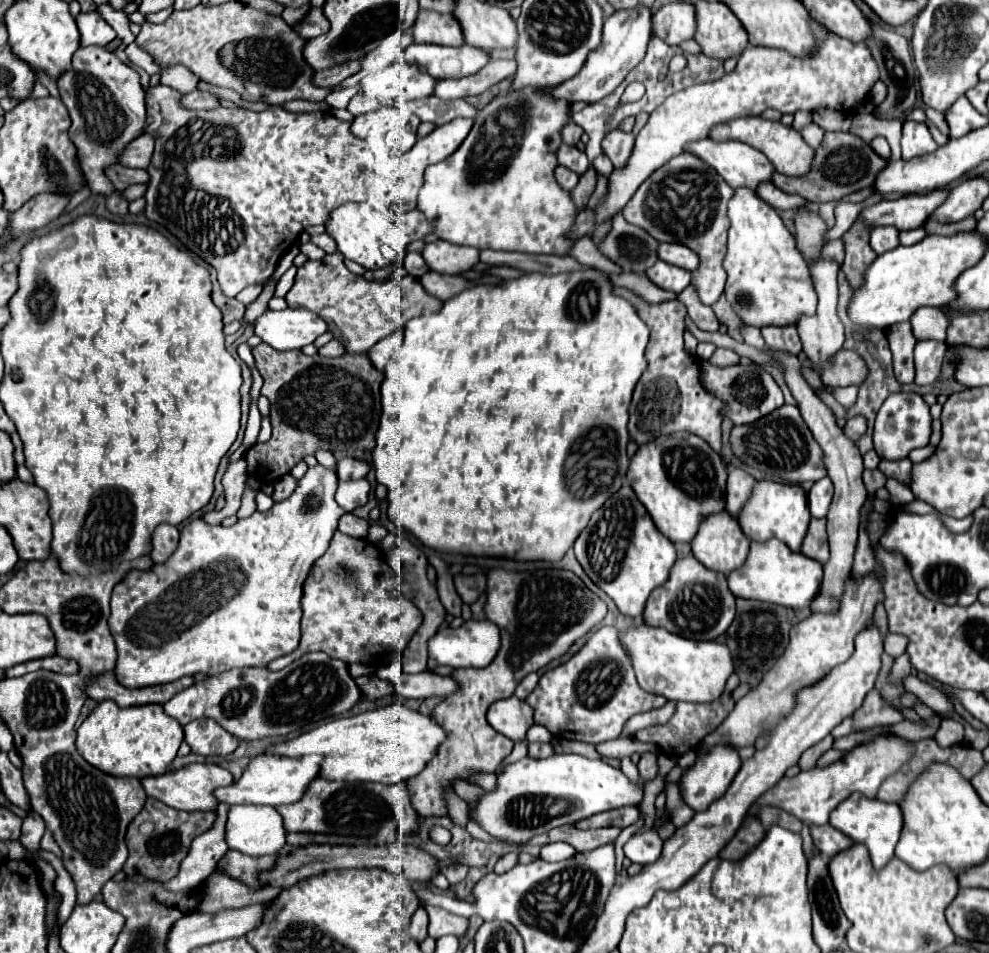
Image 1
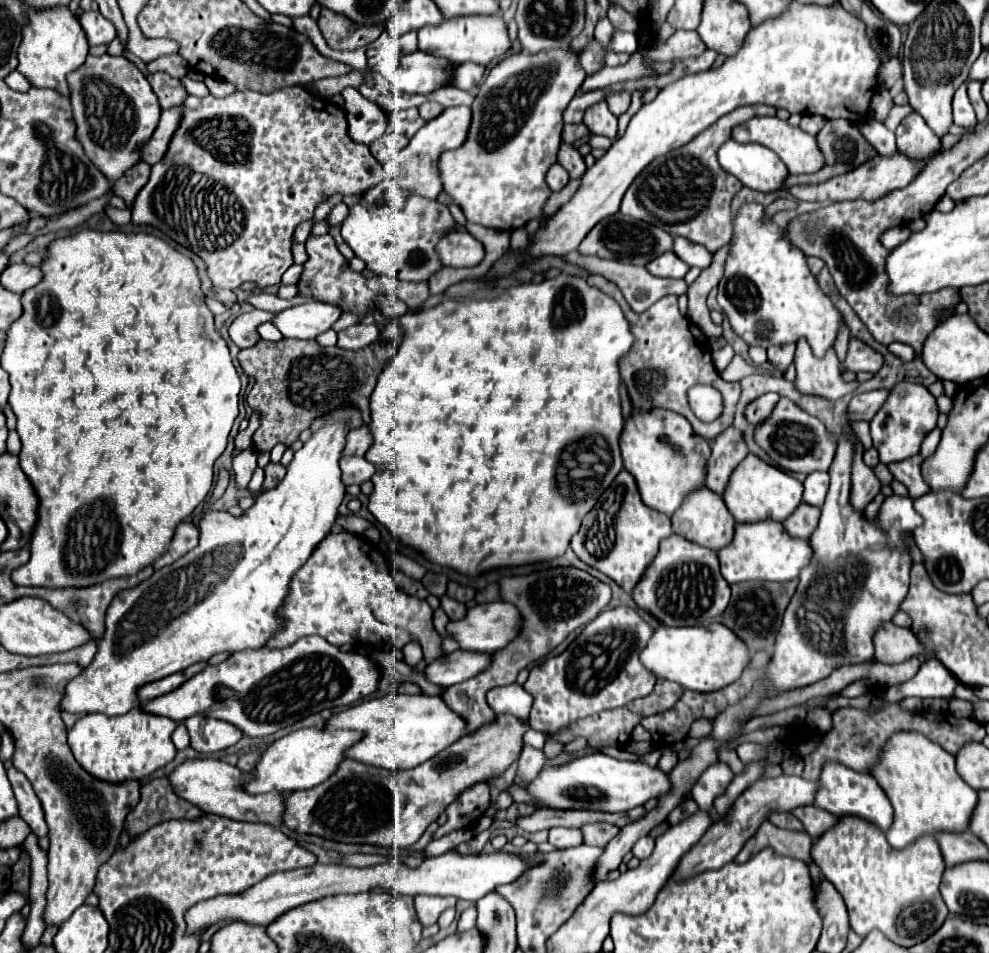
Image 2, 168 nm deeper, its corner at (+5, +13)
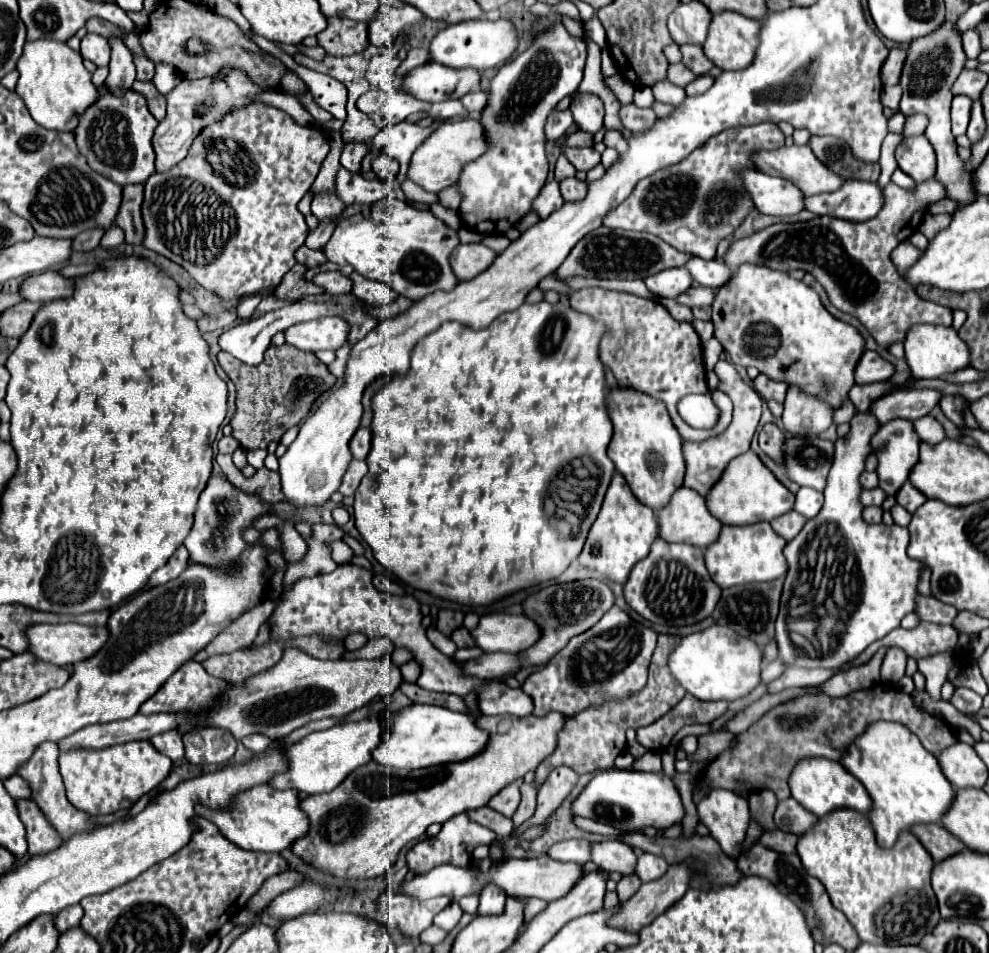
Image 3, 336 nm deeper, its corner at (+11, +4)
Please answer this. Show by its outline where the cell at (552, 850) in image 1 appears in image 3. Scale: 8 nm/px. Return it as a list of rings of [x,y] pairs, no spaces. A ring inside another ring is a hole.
[[[564,840],[550,846],[548,856],[560,862],[576,862],[586,864],[590,862],[590,842],[588,840]]]

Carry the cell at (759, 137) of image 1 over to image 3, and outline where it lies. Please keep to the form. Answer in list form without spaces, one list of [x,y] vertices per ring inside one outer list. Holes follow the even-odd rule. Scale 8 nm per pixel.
[[[782,146],[782,150],[756,152],[754,164],[758,170],[770,176],[778,176],[794,182],[806,196],[836,192],[844,178],[824,166],[808,146]]]

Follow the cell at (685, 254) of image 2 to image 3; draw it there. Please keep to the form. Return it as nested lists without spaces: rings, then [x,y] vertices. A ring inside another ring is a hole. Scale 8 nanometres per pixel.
[[[692,258],[686,268],[690,270],[694,282],[708,286],[708,288],[720,288],[732,278],[732,270],[724,266],[718,260],[702,260],[702,258]]]

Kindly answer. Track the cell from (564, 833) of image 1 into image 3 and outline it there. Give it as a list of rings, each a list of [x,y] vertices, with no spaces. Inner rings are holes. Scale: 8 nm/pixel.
[[[620,840],[592,844],[592,862],[608,872],[620,872],[622,876],[634,874],[636,854]]]

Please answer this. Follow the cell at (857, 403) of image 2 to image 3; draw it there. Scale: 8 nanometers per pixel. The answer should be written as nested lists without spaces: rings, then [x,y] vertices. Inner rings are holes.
[[[916,388],[916,390],[904,390],[904,392],[894,392],[878,402],[872,404],[872,412],[878,418],[880,424],[886,424],[894,418],[904,418],[904,420],[916,420],[926,414],[930,414],[942,398],[940,390],[930,390],[930,388]]]

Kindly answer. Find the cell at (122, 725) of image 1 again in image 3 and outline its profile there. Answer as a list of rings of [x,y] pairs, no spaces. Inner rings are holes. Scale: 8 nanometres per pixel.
[[[128,742],[124,746],[110,746],[108,750],[84,750],[84,754],[60,754],[60,774],[64,778],[66,798],[74,808],[92,816],[106,816],[134,806],[134,802],[154,790],[168,776],[170,766],[172,760],[156,752],[150,742]]]

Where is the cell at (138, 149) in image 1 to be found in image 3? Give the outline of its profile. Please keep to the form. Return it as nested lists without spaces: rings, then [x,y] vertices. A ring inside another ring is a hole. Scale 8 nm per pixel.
[[[222,66],[220,74],[216,76],[206,76],[198,80],[182,80],[176,88],[172,88],[166,94],[168,100],[168,114],[166,118],[158,124],[152,146],[156,152],[156,172],[166,172],[174,168],[178,162],[182,162],[194,142],[194,138],[210,124],[222,120],[226,114],[232,110],[244,108],[254,102],[254,96],[260,94],[262,88],[254,84],[244,70]]]

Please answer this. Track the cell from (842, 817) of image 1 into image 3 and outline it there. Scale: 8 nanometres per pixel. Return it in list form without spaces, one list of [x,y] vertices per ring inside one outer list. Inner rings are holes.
[[[828,758],[800,760],[792,770],[792,776],[788,778],[788,786],[790,786],[792,798],[798,800],[806,810],[810,810],[816,816],[824,816],[836,808],[854,808],[866,814],[872,804],[866,788],[840,762],[832,762]]]

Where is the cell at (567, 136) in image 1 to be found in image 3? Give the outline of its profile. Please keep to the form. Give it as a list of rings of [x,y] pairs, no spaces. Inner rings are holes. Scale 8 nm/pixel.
[[[578,130],[574,132],[572,136],[568,136],[564,140],[566,146],[570,148],[584,148],[584,146],[594,146],[594,140],[592,140],[592,134],[590,132],[584,132],[584,130]]]

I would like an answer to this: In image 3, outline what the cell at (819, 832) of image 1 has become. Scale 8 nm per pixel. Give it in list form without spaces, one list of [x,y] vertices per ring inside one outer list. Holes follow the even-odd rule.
[[[794,798],[782,800],[776,806],[774,812],[774,822],[780,830],[784,832],[792,832],[796,836],[804,834],[806,830],[810,830],[816,824],[816,816],[812,812],[808,812],[804,806],[800,806]]]

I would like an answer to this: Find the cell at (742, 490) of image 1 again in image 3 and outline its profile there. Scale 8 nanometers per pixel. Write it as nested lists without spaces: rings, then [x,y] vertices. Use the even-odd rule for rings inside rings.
[[[718,360],[718,364],[716,364],[716,376],[720,378],[720,384],[714,390],[720,390],[720,392],[724,392],[724,394],[730,396],[730,400],[734,404],[734,420],[718,436],[712,436],[712,438],[708,438],[704,442],[688,442],[688,440],[684,440],[684,444],[682,444],[684,462],[686,462],[684,486],[696,490],[702,496],[706,496],[706,492],[718,482],[718,478],[722,476],[722,472],[728,466],[728,462],[732,458],[744,454],[750,448],[752,436],[756,434],[756,428],[758,428],[758,422],[760,422],[760,414],[762,414],[762,402],[760,402],[758,394],[740,378],[740,374],[736,372],[736,368],[734,368],[732,362]]]

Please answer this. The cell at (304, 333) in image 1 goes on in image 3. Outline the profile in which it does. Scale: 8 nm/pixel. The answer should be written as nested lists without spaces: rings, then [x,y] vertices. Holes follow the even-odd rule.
[[[318,318],[312,322],[300,322],[286,330],[286,342],[308,352],[332,350],[336,352],[348,342],[350,324],[342,318]]]

